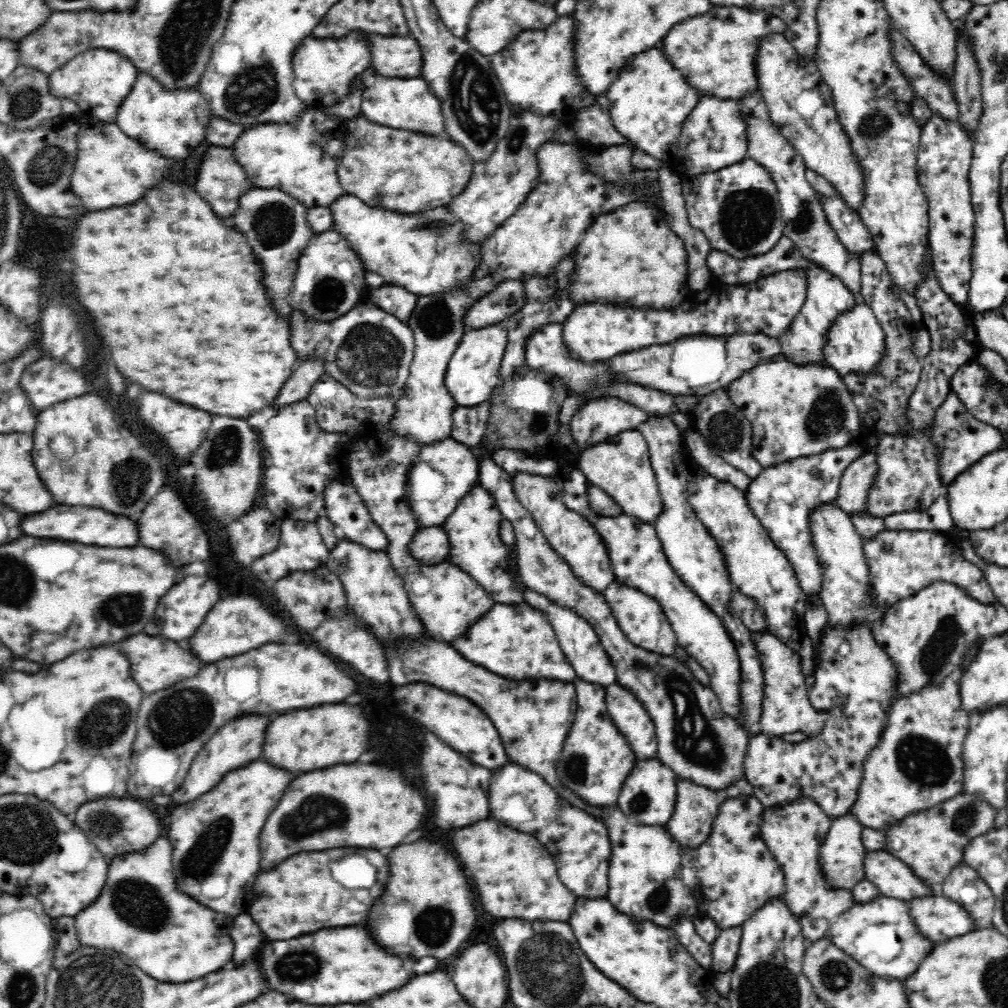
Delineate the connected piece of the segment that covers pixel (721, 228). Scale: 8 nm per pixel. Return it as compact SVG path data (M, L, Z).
M752 157L714 172L684 175L681 183L689 223L708 237L712 248L741 259L768 252L783 237L777 184Z

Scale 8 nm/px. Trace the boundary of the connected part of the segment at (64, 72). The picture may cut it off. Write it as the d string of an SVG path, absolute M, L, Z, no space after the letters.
M94 48L80 53L58 70L49 73L48 83L54 95L72 99L83 118L93 117L104 123L116 123L120 106L132 92L138 71L127 56L106 48Z

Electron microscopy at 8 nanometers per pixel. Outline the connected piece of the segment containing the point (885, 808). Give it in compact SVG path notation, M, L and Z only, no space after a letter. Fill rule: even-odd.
M955 671L939 683L923 686L892 704L880 744L864 760L858 798L850 810L865 827L886 832L906 816L934 808L963 791L963 744L969 729L969 712L962 707L958 682L959 673Z

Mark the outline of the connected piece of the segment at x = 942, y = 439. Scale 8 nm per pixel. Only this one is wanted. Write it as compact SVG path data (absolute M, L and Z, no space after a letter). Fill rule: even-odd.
M952 392L934 410L932 426L925 434L936 447L937 473L944 489L950 487L950 484L956 480L956 476L960 476L964 470L968 470L972 464L980 460L981 456L996 449L1002 449L1004 442L1002 432L976 420L974 416L972 417L958 395Z

